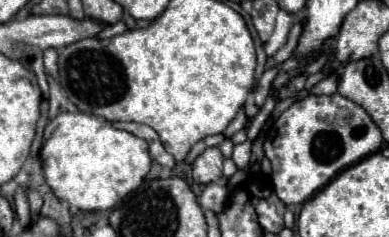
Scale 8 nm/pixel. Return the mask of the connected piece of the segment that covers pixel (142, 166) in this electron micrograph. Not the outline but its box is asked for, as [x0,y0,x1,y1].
[39,113,151,211]

